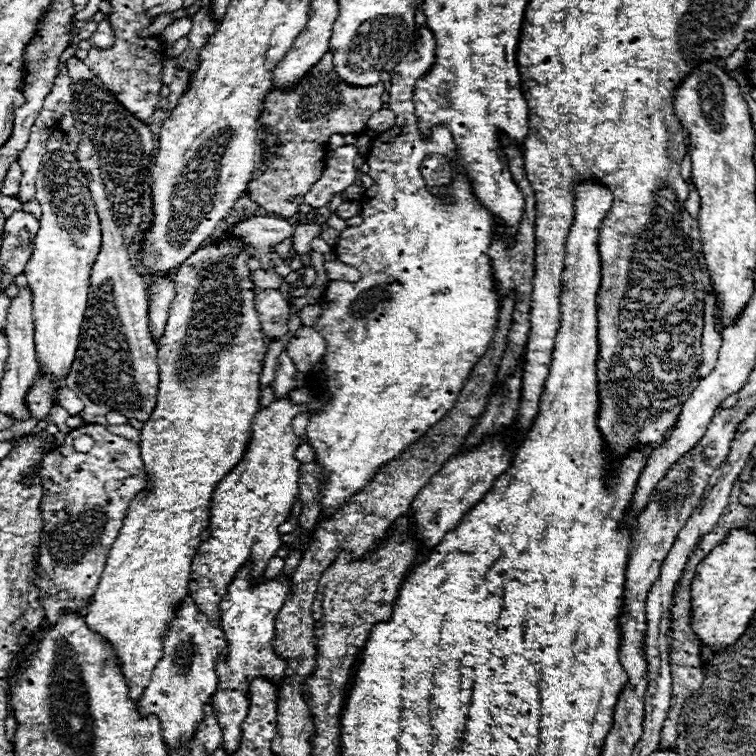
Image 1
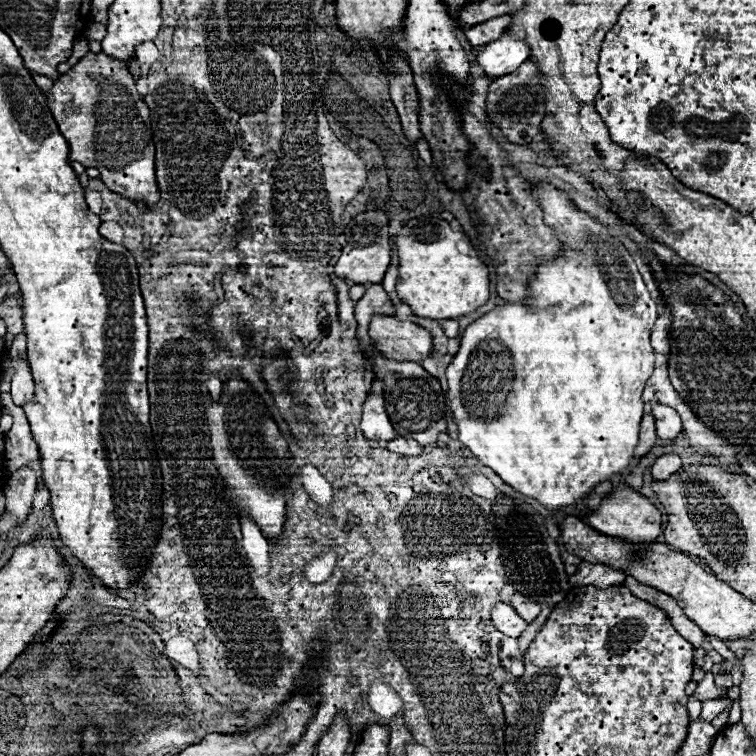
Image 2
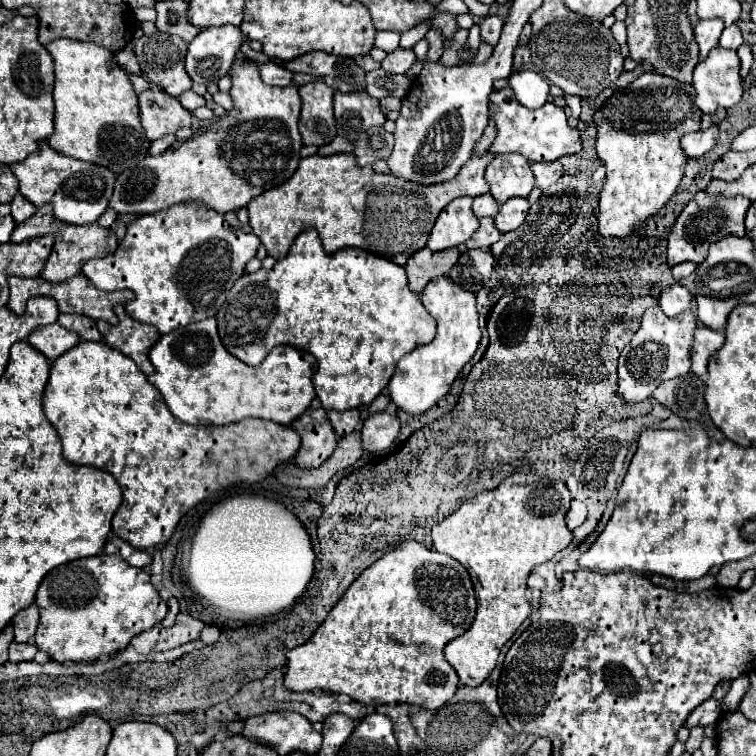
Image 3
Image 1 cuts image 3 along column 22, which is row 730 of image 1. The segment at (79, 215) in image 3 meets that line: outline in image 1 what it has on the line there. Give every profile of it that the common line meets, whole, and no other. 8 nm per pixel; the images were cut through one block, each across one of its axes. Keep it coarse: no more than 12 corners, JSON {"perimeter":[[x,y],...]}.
{"perimeter":[[188,596],[140,698],[170,750],[218,690],[226,638]]}

